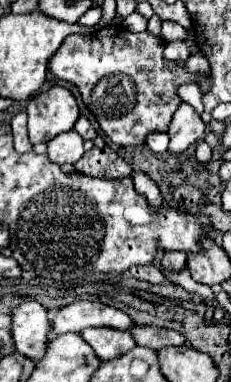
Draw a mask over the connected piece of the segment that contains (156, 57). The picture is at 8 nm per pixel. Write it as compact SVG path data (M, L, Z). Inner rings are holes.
M105 26L93 34L71 34L65 38L61 48L51 56L49 70L71 84L75 84L81 92L81 98L85 106L95 114L103 134L117 146L139 146L145 140L145 134L149 130L161 130L165 132L173 110L181 104L177 98L177 86L185 82L197 82L197 74L207 74L209 64L205 62L203 54L189 56L187 64L177 62L165 62L163 60L163 40L151 36L149 32L133 34L125 30L123 26Z

